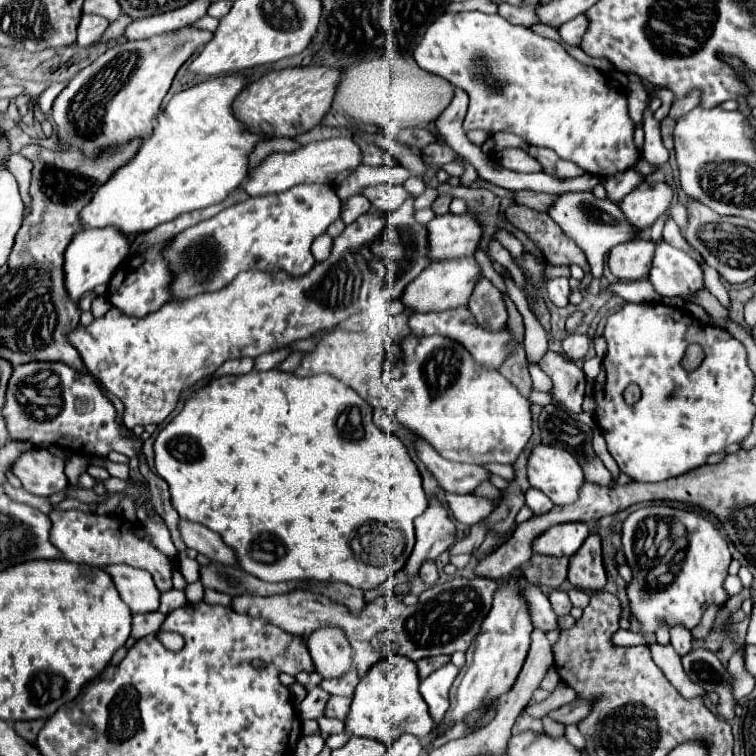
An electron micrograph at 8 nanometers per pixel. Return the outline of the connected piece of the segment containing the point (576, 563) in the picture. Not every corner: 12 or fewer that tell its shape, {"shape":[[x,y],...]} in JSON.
{"shape":[[588,535],[570,557],[568,581],[578,589],[606,585],[600,537]]}

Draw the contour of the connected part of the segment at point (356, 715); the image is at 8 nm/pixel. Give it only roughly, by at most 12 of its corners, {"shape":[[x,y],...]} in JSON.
{"shape":[[388,655],[356,685],[350,735],[390,747],[434,729],[416,663]]}

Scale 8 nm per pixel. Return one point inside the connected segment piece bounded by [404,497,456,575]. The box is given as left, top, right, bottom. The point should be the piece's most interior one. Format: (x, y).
(435, 531)

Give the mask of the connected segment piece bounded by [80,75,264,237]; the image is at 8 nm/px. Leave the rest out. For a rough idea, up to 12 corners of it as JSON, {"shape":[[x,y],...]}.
{"shape":[[244,77],[176,93],[82,229],[152,231],[244,181]]}

